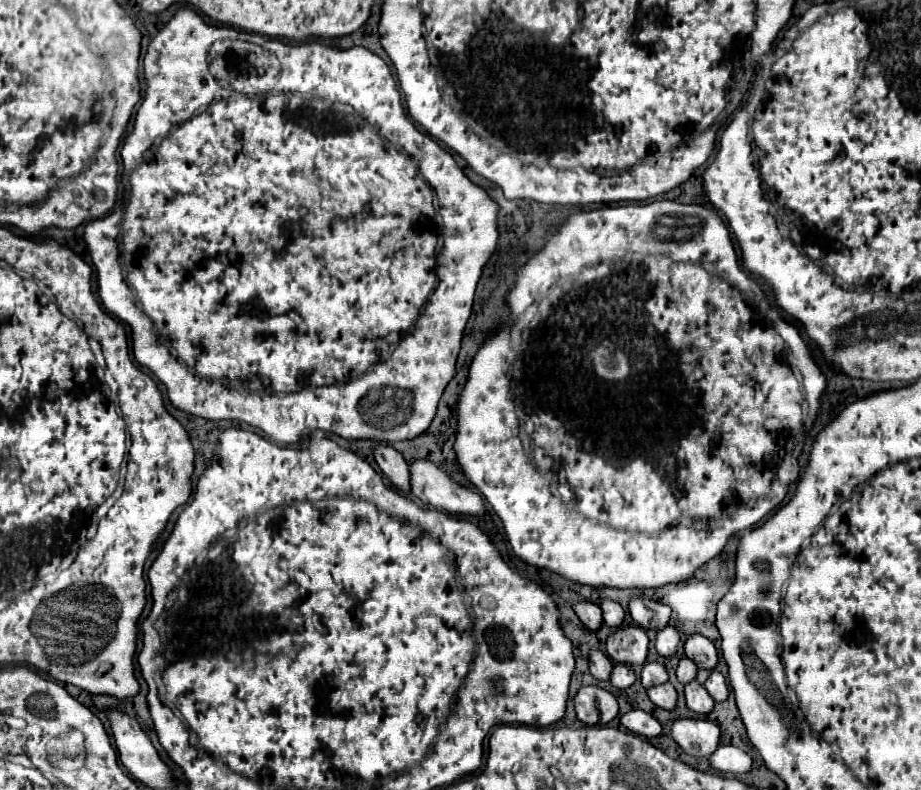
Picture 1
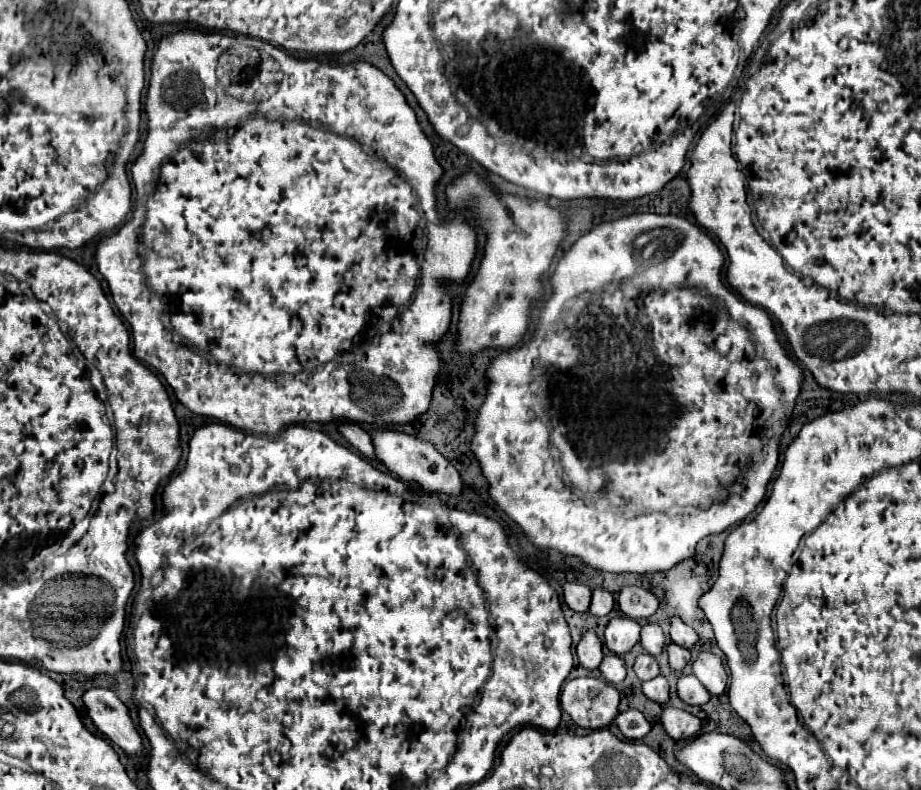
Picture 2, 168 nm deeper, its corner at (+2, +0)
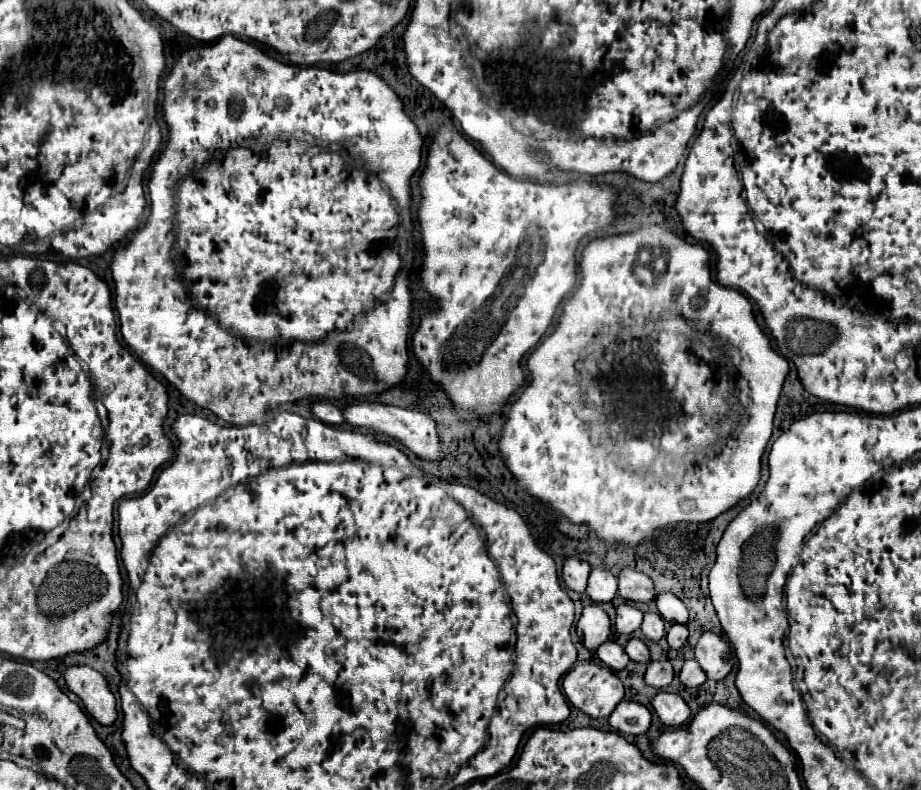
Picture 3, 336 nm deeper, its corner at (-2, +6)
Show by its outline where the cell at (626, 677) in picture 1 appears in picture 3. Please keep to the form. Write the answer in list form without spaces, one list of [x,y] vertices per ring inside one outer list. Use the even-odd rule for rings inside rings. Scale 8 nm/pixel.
[[[607,641],[597,649],[597,657],[613,671],[621,671],[627,667],[629,657],[625,653],[625,649],[621,645],[617,645],[615,641]]]

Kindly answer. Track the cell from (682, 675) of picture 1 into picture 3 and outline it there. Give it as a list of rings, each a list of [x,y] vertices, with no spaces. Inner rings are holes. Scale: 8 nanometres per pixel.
[[[677,623],[671,625],[667,635],[665,635],[665,639],[667,639],[671,649],[677,649],[677,651],[683,649],[687,645],[687,627],[685,625],[677,625]]]

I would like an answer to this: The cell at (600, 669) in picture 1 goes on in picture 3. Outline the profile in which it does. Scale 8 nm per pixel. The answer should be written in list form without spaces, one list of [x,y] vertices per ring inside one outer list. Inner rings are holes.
[[[597,605],[585,607],[581,619],[577,621],[577,635],[585,649],[597,651],[597,647],[603,645],[611,635],[607,613]]]

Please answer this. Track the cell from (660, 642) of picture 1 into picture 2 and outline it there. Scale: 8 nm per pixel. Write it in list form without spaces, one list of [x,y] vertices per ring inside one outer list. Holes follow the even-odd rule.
[[[649,623],[649,625],[645,625],[641,629],[641,641],[639,643],[643,645],[643,649],[649,655],[657,657],[665,647],[665,635],[663,635],[663,631],[661,631],[661,627],[657,623]]]

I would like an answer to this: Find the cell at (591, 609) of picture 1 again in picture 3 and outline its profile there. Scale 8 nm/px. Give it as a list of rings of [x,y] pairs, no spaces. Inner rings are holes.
[[[575,557],[567,559],[563,565],[563,581],[565,581],[567,589],[585,593],[587,581],[589,581],[589,571],[591,571],[591,567],[585,561],[579,561]]]

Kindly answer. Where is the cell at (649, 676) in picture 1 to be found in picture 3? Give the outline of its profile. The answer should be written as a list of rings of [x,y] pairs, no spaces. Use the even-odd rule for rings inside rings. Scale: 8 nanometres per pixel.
[[[631,639],[631,641],[627,643],[625,651],[627,651],[629,659],[635,661],[635,663],[649,663],[649,661],[651,661],[651,653],[649,653],[647,645],[645,645],[641,639]]]

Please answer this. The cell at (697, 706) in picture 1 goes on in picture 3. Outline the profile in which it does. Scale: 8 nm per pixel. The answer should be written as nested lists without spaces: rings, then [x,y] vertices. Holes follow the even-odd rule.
[[[685,661],[681,673],[679,673],[679,679],[685,687],[699,687],[705,683],[705,671],[697,665],[697,661]]]

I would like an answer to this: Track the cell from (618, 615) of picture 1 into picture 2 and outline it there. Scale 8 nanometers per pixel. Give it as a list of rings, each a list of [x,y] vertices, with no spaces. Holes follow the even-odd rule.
[[[603,587],[593,589],[589,611],[591,611],[593,615],[597,615],[597,617],[603,617],[603,615],[607,615],[611,609],[613,609],[613,595],[611,595],[609,591],[605,591]]]

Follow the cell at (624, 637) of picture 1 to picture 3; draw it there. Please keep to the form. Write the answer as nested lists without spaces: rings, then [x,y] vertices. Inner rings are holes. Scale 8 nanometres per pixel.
[[[619,605],[617,607],[617,619],[615,619],[615,629],[621,635],[631,635],[641,627],[643,613],[631,605]]]

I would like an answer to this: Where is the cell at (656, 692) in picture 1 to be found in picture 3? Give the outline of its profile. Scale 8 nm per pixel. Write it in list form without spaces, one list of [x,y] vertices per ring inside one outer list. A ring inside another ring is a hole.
[[[651,661],[645,671],[645,683],[655,689],[665,689],[673,681],[673,667],[667,661]]]

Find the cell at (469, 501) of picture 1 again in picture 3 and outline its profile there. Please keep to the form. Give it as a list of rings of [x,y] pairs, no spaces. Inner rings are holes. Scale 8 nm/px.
[[[365,401],[365,403],[355,403],[355,405],[345,407],[343,415],[345,415],[347,423],[351,423],[353,427],[369,429],[373,433],[387,433],[397,443],[401,443],[403,447],[413,451],[419,459],[443,461],[443,443],[441,443],[441,439],[437,435],[435,421],[427,413],[409,411],[409,409],[401,409],[401,407],[391,407],[391,405],[381,405],[381,403],[367,403]]]

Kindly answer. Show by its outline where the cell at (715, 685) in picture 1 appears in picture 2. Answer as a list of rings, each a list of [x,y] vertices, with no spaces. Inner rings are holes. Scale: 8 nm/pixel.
[[[701,651],[693,661],[693,675],[703,683],[703,687],[711,695],[721,695],[725,691],[727,673],[719,655]]]

